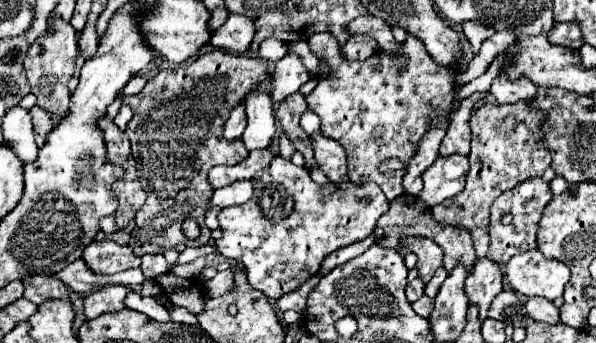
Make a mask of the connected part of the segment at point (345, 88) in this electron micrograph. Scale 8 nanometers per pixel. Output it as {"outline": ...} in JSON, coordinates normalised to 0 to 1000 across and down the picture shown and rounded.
{"outline":[[[685,105],[685,117],[674,128],[674,163],[648,163],[648,152],[634,146],[628,163],[621,163],[621,175],[611,175],[611,181],[594,181],[594,187],[587,187],[584,175],[574,175],[574,169],[567,169],[567,175],[547,175],[547,181],[554,187],[554,233],[534,233],[534,251],[513,280],[517,315],[527,321],[527,327],[537,338],[537,350],[540,350],[540,385],[544,385],[547,397],[560,402],[560,408],[564,408],[567,420],[574,420],[574,431],[581,437],[581,455],[584,455],[584,525],[594,531],[594,536],[631,531],[631,536],[641,548],[641,560],[648,566],[648,577],[651,577],[651,583],[661,583],[664,571],[678,566],[678,554],[674,554],[674,513],[678,513],[678,496],[664,496],[664,501],[648,501],[648,507],[641,507],[641,501],[634,496],[634,478],[644,472],[644,466],[651,466],[651,461],[668,461],[668,466],[674,466],[674,472],[685,472],[688,455],[695,449],[695,426],[701,426],[701,408],[711,397],[711,385],[715,385],[715,373],[718,373],[718,344],[721,344],[721,338],[752,338],[752,332],[758,327],[758,309],[762,309],[762,303],[758,303],[758,297],[762,297],[762,280],[758,280],[758,274],[762,274],[762,262],[765,262],[762,233],[765,233],[768,204],[765,204],[765,198],[742,198],[742,192],[728,187],[728,175],[721,175],[721,157],[715,157],[715,146],[708,140],[708,122],[705,122],[701,111],[695,111],[695,105]]]}

